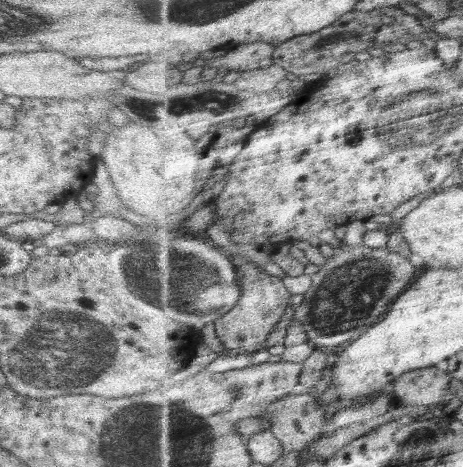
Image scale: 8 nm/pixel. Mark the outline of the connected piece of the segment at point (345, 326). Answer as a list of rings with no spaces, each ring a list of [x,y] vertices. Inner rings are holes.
[[[364,243],[346,245],[312,276],[312,286],[305,293],[302,305],[296,308],[295,319],[304,325],[309,337],[350,331],[358,327],[360,298],[360,327],[372,328],[374,323],[384,321],[382,315],[388,313],[390,305],[406,291],[416,271],[418,267],[408,259],[408,255],[396,253],[389,247],[374,249]]]

